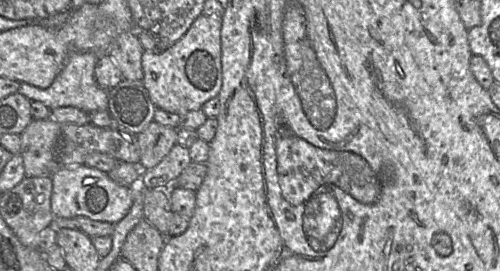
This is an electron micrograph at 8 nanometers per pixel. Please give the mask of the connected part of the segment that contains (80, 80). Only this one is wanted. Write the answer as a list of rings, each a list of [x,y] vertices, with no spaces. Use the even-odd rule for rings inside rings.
[[[79,52],[71,54],[62,70],[59,72],[53,83],[46,89],[21,83],[18,93],[30,101],[39,101],[50,110],[58,107],[76,107],[88,114],[97,111],[108,111],[108,90],[101,88],[94,76],[94,70],[98,56],[93,52]]]

